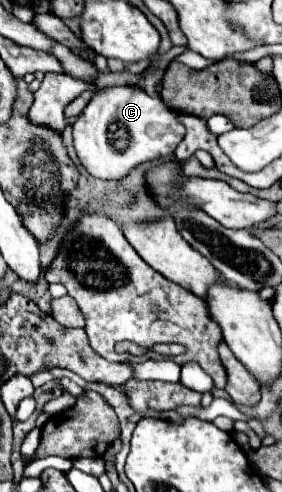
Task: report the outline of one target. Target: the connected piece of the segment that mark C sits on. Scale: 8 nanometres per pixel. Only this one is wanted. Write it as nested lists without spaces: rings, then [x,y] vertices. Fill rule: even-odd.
[[[107,87],[93,95],[73,123],[77,157],[81,165],[99,179],[119,179],[141,163],[171,155],[183,135],[185,127],[177,121],[177,113],[169,111],[160,97],[149,97],[145,91],[129,87]]]

